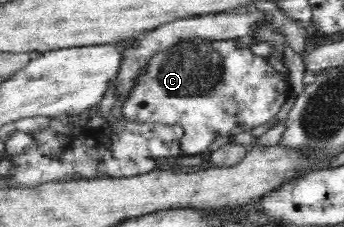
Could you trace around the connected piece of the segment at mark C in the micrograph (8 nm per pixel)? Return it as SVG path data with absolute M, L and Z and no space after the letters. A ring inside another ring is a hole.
M194 39L151 58L145 73L123 104L123 115L132 123L180 126L184 129L184 136L180 136L180 154L195 156L206 151L218 136L250 132L256 126L267 125L280 112L291 92L288 72L281 73L266 57L254 54L250 47L240 47L237 40Z

